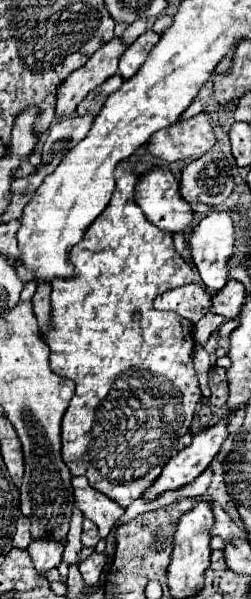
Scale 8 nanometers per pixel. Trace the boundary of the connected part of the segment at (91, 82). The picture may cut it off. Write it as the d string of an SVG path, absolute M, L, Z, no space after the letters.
M114 38L102 50L96 50L86 66L74 70L62 86L58 86L58 100L56 100L56 118L68 118L76 112L80 100L86 98L90 90L106 82L110 76L118 72L118 60L124 54L126 46Z

